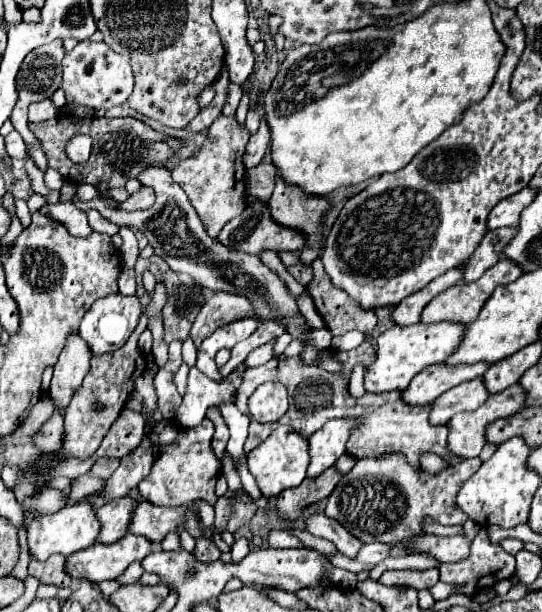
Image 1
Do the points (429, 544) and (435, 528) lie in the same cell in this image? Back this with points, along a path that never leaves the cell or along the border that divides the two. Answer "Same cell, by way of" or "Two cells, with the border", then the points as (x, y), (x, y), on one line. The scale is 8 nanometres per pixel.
Two cells, with the border (425, 535), (433, 534), (434, 536), (442, 537), (462, 536), (462, 533), (464, 533), (464, 528), (461, 524)

